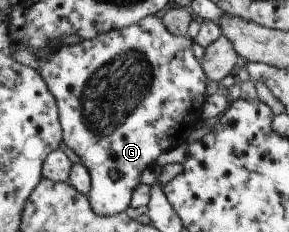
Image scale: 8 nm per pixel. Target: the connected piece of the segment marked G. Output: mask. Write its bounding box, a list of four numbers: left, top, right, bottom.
[40,16,208,216]

